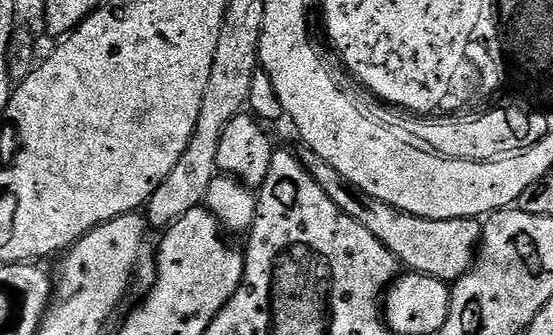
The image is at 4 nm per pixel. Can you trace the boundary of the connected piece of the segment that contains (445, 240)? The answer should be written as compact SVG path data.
M305 148L302 151L299 154L301 164L307 168L307 172L311 172L327 196L331 196L331 200L335 200L335 204L339 204L339 208L351 216L351 220L359 220L359 224L363 224L363 228L367 228L367 232L371 232L371 236L375 236L383 248L394 254L402 267L446 284L456 282L472 268L477 248L481 245L483 229L478 219L431 220L409 214L383 200L375 200L375 196L367 196L363 188L351 184L347 176L335 172L335 168L331 168L331 164L327 164L327 160L320 158L314 150Z

